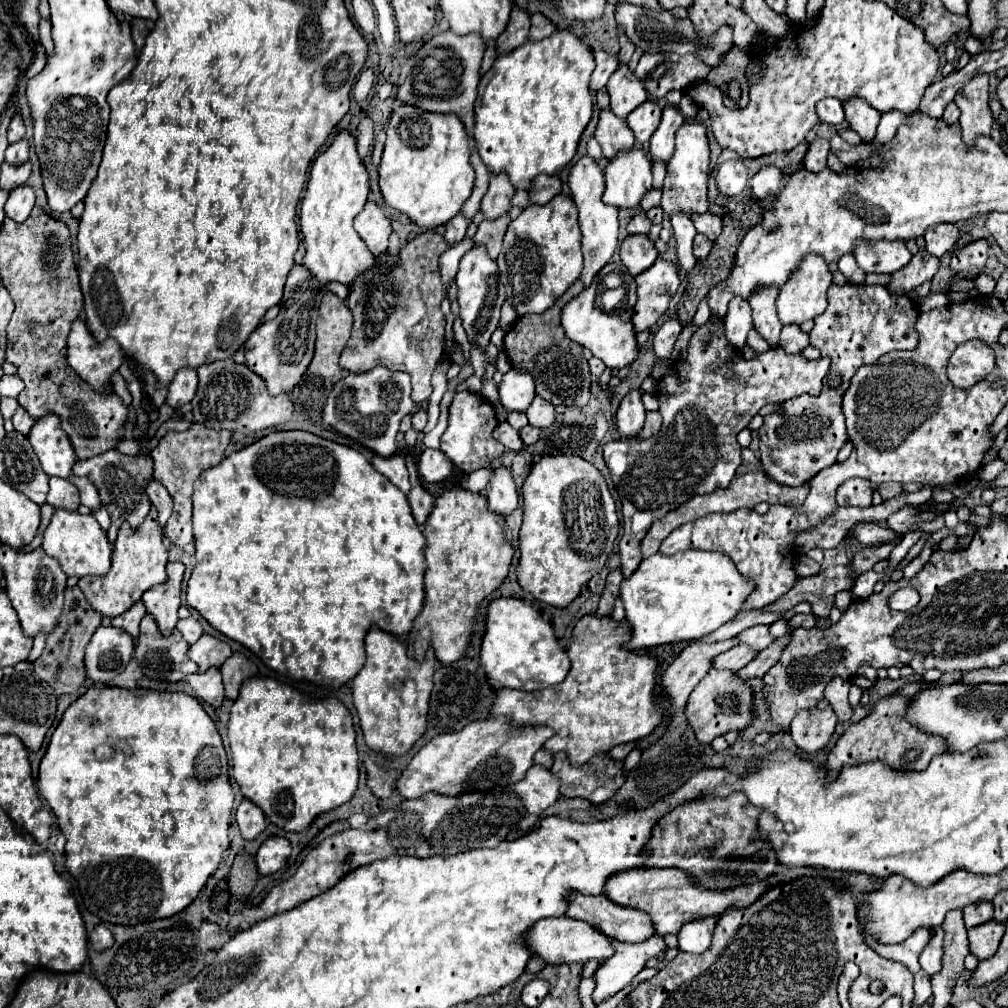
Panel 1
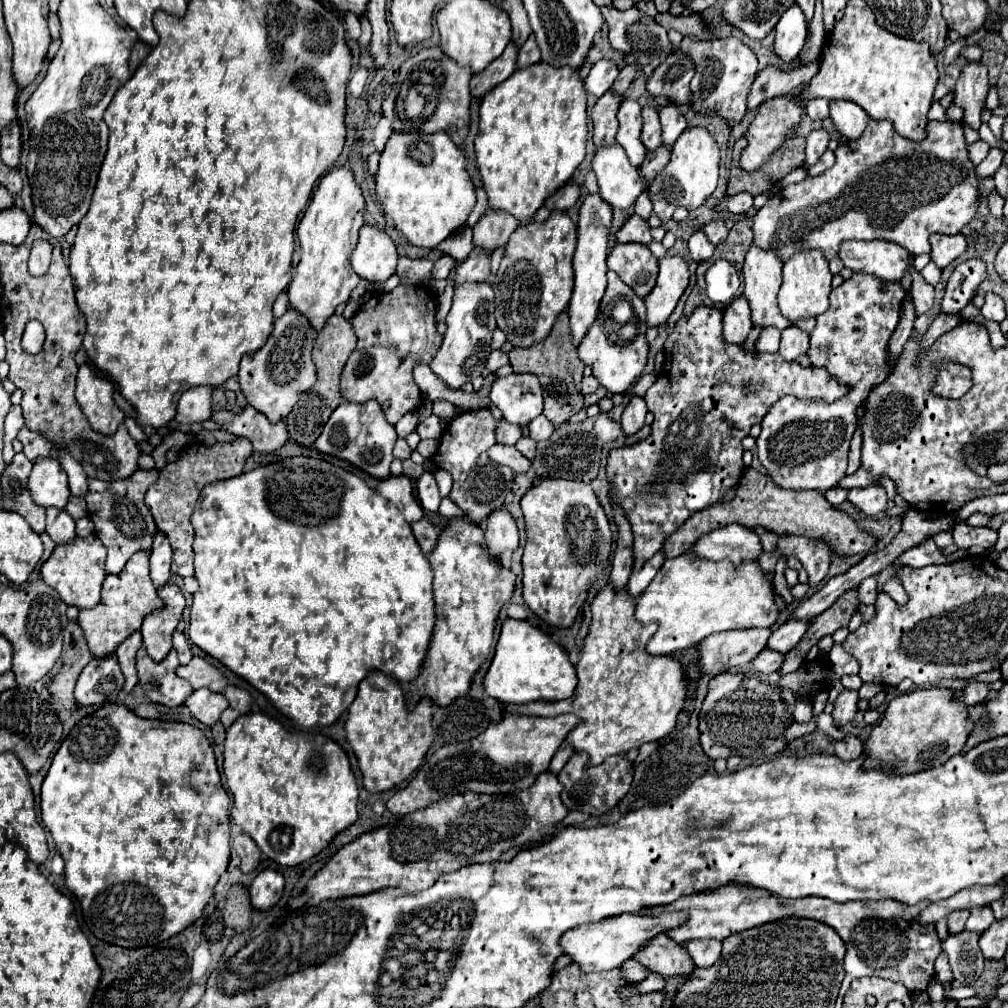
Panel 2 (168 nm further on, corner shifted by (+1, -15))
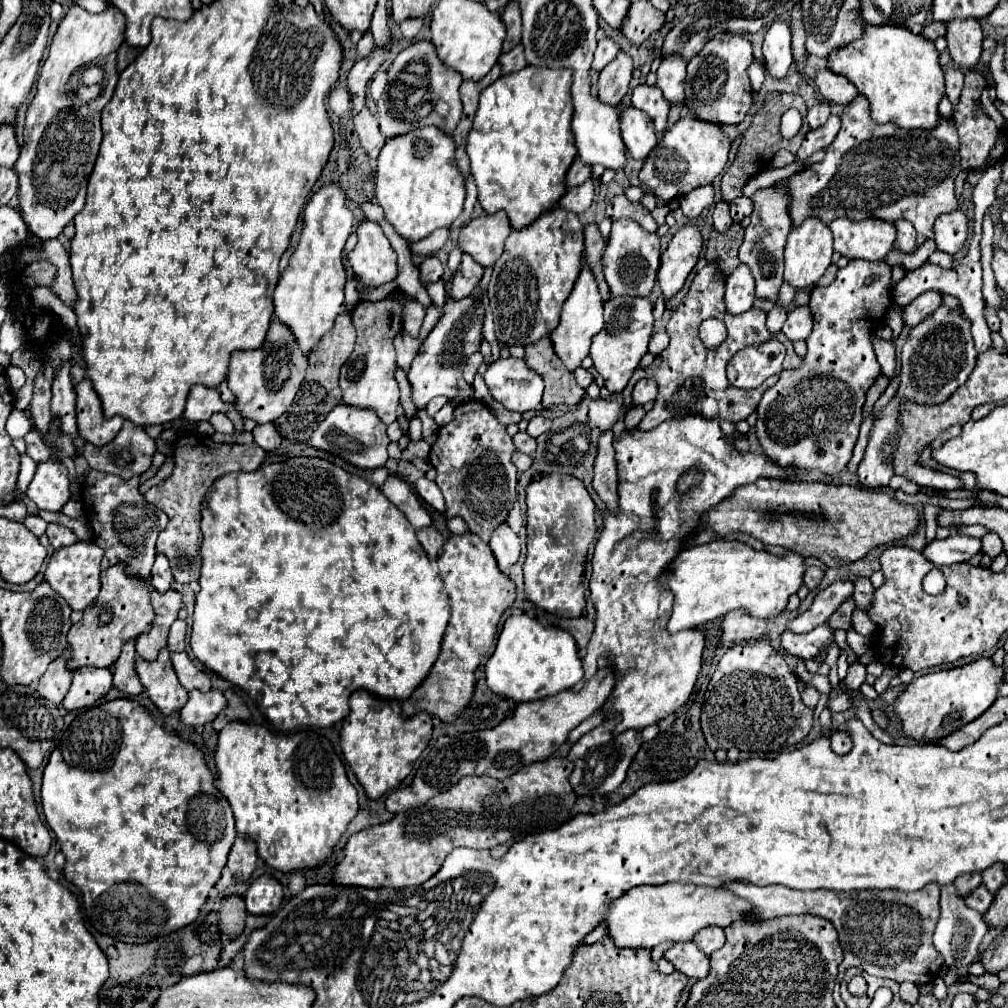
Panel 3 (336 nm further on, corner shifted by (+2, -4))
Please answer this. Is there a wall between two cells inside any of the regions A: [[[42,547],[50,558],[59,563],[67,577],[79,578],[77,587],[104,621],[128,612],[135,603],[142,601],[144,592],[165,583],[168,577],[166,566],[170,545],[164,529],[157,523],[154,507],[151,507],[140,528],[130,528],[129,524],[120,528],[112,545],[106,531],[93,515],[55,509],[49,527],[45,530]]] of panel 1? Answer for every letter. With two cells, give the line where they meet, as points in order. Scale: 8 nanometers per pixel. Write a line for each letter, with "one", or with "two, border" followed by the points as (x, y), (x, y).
A: two, border (112, 545), (108, 572), (103, 576), (83, 576), (79, 579)

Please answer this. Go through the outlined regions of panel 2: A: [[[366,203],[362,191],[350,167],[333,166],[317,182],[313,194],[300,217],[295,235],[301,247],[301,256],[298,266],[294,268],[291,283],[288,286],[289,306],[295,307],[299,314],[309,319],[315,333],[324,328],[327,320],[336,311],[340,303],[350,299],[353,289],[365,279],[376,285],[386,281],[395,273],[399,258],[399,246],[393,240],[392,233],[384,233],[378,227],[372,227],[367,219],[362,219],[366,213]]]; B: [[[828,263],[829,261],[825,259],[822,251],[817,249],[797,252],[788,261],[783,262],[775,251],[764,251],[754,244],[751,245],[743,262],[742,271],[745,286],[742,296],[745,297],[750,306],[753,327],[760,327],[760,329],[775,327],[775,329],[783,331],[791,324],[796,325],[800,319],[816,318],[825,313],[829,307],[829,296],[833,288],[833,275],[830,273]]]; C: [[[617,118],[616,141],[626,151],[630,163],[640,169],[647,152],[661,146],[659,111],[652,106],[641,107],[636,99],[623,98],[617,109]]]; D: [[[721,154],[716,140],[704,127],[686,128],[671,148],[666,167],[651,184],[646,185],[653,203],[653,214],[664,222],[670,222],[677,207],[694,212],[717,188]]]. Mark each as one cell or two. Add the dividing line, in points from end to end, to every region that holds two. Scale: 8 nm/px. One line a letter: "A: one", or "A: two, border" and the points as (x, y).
A: two, border (366, 221), (358, 231), (356, 244), (350, 255), (351, 267), (362, 279)
B: two, border (784, 262), (781, 268), (782, 280), (778, 289), (777, 304), (780, 312), (791, 323)
C: two, border (643, 107), (641, 109), (642, 126), (640, 129), (640, 139), (647, 151)
D: one

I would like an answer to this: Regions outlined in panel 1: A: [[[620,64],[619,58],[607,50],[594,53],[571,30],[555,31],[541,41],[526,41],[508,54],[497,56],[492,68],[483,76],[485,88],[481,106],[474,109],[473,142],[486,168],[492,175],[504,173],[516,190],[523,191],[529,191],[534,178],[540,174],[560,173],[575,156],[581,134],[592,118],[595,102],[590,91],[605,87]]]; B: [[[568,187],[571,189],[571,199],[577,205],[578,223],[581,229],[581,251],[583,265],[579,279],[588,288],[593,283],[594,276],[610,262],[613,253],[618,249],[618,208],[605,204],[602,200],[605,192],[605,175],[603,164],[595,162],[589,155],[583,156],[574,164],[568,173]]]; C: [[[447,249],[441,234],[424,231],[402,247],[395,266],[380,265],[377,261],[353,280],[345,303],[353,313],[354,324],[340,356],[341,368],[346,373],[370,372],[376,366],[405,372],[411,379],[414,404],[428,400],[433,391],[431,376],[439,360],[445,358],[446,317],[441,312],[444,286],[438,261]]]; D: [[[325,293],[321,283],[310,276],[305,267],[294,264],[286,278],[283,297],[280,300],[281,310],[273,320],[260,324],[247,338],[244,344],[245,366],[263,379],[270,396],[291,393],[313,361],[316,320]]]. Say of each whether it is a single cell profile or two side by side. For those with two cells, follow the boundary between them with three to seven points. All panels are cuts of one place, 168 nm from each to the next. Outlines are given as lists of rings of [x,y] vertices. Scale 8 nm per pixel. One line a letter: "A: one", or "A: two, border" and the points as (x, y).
A: two, border (593, 52), (593, 69), (589, 76), (588, 84), (590, 90)
B: one
C: one
D: one

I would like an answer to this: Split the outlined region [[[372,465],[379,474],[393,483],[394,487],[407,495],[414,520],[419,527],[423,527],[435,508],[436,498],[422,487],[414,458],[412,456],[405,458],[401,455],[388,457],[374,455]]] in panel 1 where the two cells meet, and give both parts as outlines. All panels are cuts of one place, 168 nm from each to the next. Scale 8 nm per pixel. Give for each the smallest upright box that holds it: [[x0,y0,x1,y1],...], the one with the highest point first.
[[372,455,412,495],[406,456,436,527]]

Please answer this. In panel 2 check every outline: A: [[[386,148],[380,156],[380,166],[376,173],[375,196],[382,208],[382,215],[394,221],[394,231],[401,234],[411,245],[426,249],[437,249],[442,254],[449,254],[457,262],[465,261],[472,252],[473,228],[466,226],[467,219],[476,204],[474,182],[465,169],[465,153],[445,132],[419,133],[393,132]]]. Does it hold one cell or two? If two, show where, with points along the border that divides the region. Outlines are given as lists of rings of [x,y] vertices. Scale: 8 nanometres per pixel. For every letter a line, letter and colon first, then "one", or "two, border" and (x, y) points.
A: two, border (465, 225), (453, 231), (435, 248)

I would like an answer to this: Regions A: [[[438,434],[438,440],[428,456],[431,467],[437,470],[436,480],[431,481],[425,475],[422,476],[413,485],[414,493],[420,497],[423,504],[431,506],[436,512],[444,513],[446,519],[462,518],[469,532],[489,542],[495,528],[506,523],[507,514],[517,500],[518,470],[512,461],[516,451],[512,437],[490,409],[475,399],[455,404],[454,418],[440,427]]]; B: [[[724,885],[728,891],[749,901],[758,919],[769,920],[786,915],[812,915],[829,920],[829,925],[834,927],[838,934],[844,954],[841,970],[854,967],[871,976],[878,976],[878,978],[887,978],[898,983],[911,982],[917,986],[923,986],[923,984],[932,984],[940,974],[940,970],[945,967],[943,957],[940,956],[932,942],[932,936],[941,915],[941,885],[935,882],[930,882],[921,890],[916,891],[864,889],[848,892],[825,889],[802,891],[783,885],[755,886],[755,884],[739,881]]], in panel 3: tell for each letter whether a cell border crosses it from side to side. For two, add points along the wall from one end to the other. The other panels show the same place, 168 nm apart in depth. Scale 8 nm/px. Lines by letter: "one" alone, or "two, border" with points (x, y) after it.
A: two, border (435, 481), (445, 502), (444, 513)
B: one

